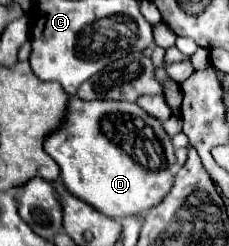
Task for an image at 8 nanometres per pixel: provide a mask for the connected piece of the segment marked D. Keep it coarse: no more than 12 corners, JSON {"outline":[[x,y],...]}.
{"outline":[[70,98],[44,144],[64,188],[114,220],[172,188],[138,104]]}

